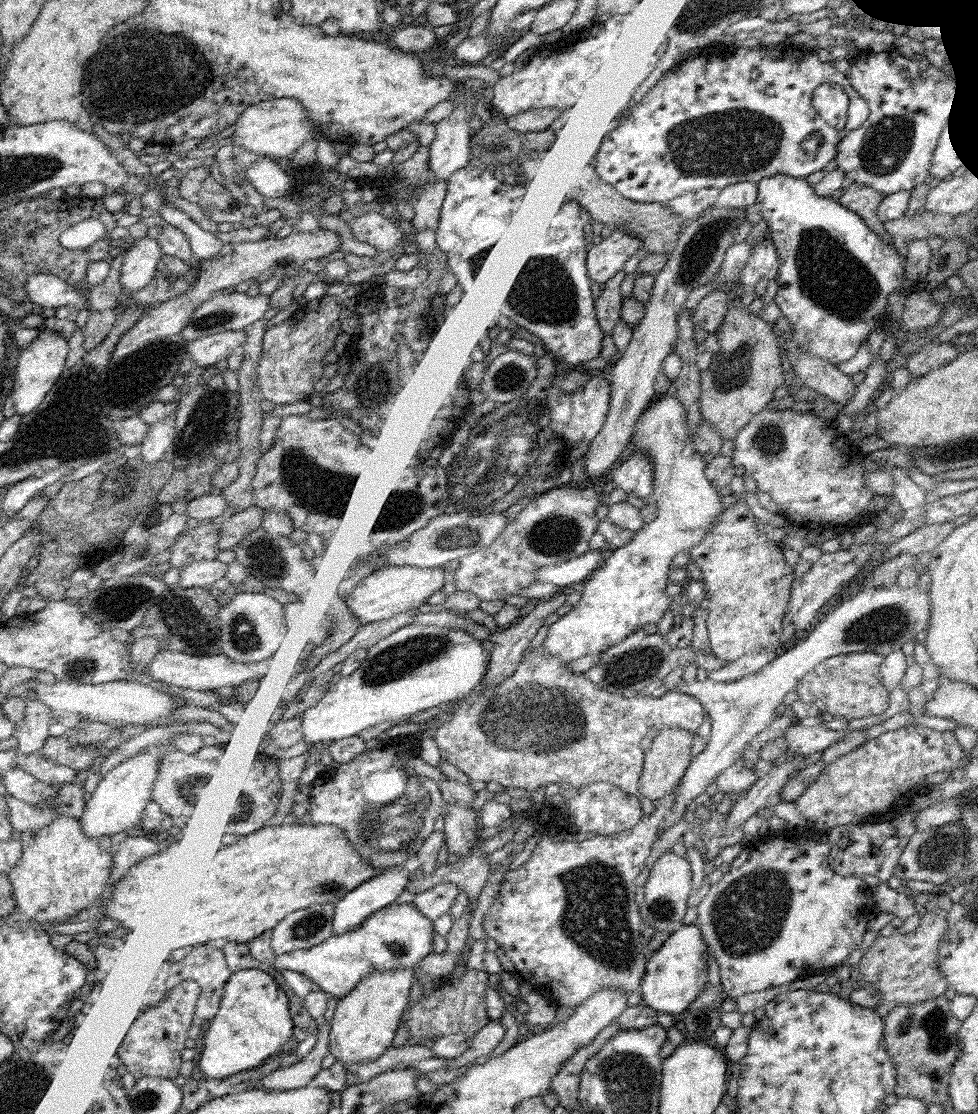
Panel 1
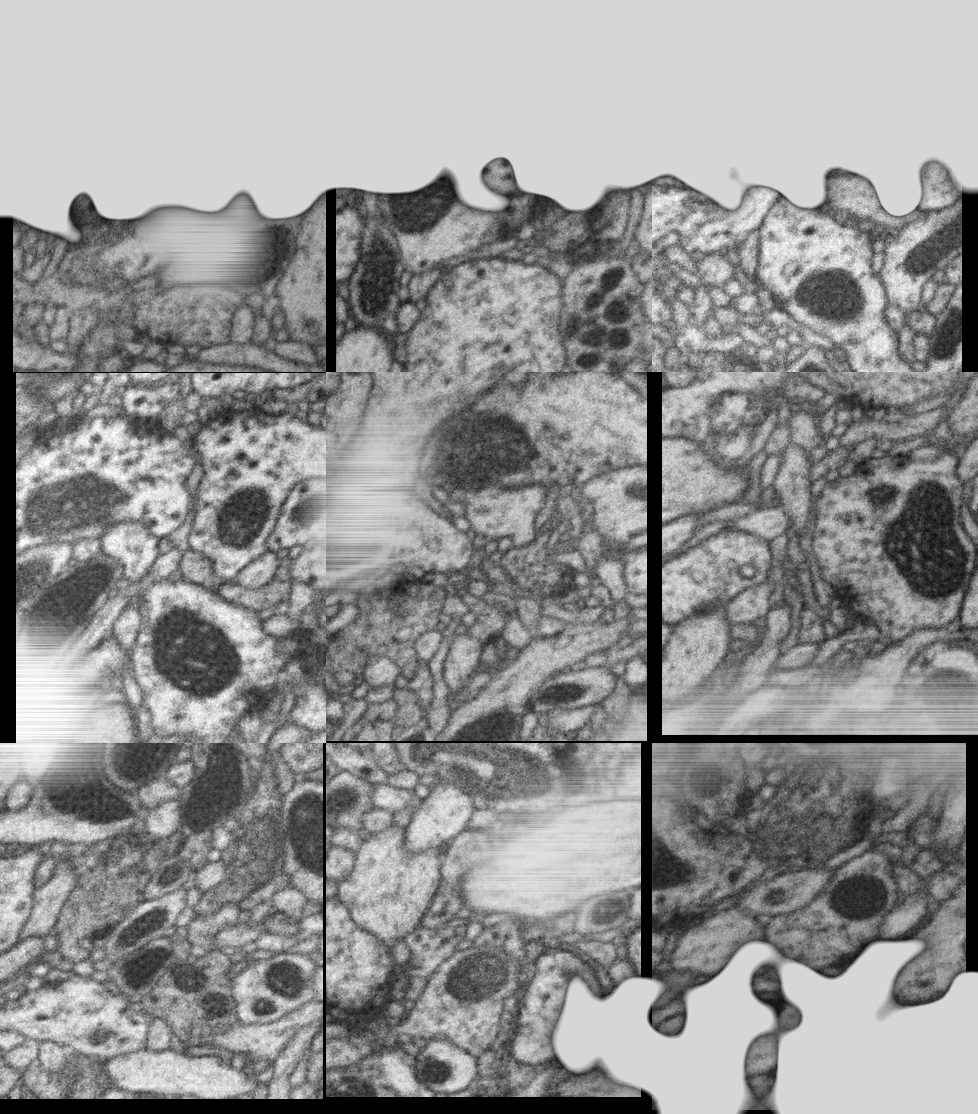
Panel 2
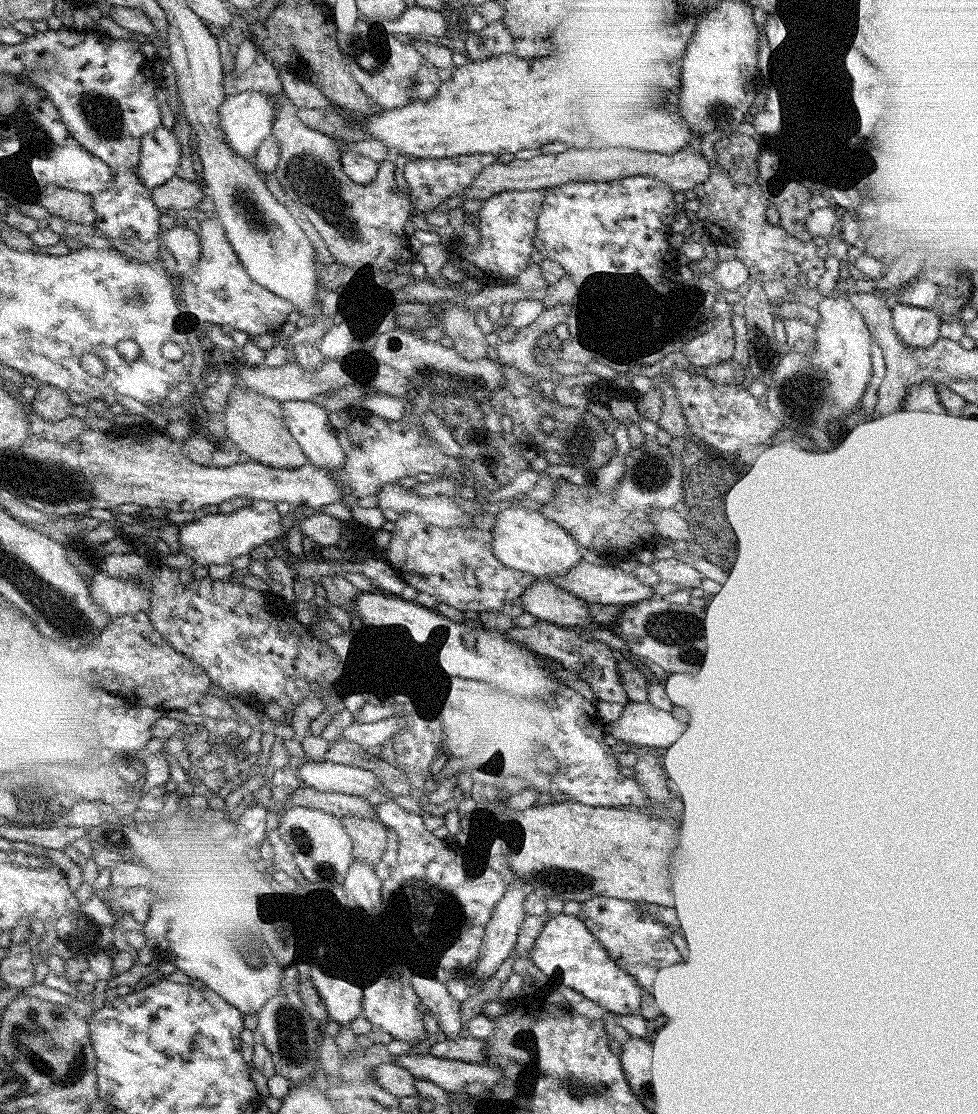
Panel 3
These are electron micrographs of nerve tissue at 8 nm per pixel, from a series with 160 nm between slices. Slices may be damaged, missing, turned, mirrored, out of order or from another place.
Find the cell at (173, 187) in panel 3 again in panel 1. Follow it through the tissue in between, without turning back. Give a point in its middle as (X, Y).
(860, 198)

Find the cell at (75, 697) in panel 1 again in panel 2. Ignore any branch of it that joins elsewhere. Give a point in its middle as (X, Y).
(167, 1073)

